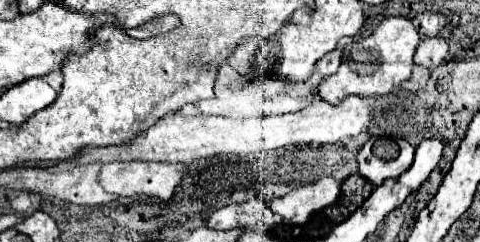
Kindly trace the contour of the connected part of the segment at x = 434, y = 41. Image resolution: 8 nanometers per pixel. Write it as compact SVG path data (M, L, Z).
M441 36L423 38L421 44L417 46L415 62L421 66L427 66L427 68L435 68L439 62L445 60L447 52L449 52L449 44L445 38L441 38Z

